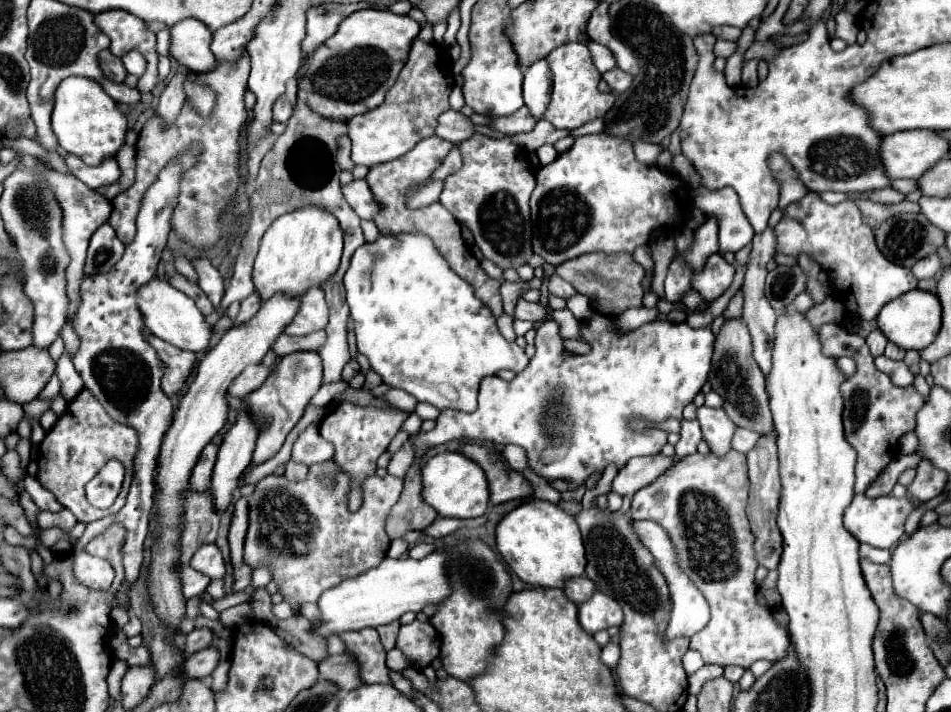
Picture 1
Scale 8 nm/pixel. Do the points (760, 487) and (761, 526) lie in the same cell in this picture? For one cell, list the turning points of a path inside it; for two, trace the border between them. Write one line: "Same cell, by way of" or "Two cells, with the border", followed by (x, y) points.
Same cell, by way of (757, 505)

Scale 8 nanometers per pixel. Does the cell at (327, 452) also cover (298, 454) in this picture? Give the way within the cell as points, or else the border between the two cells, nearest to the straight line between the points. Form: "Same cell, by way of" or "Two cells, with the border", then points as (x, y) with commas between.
Same cell, by way of (312, 455)

